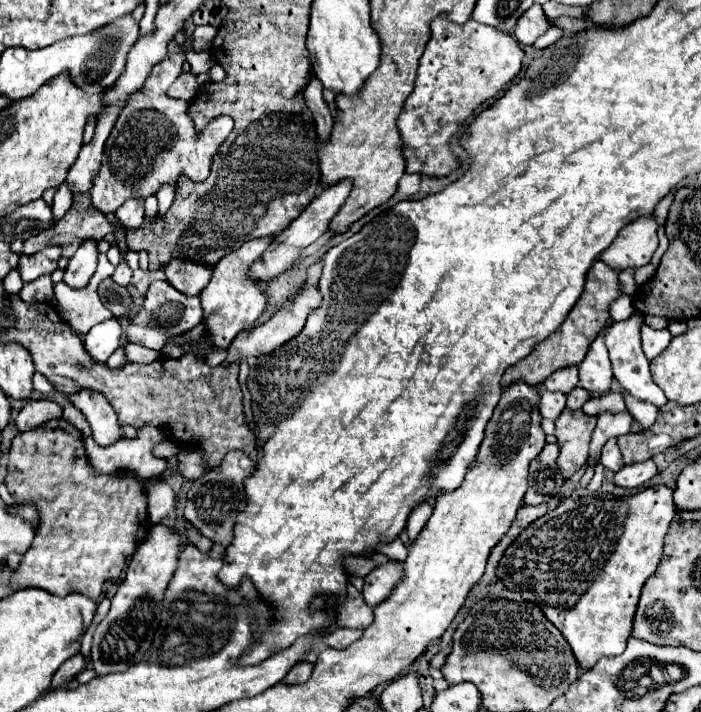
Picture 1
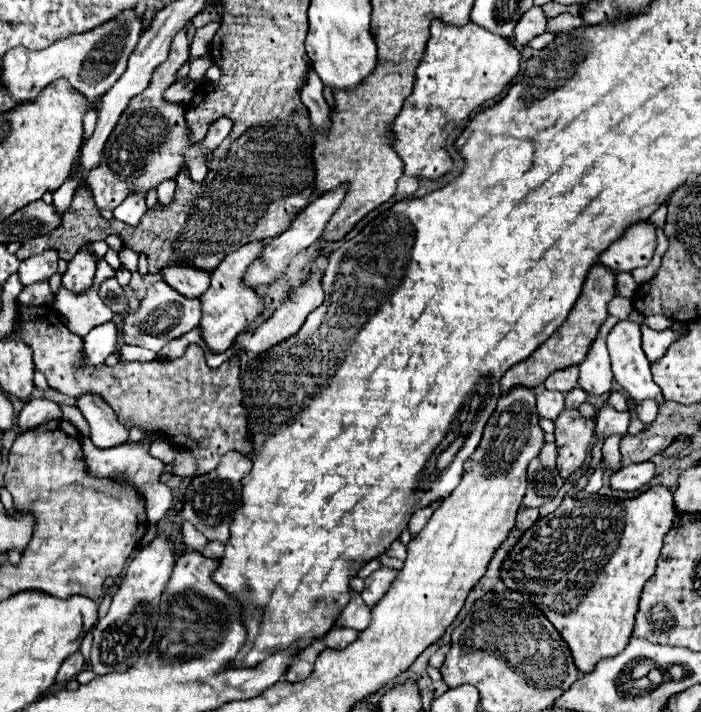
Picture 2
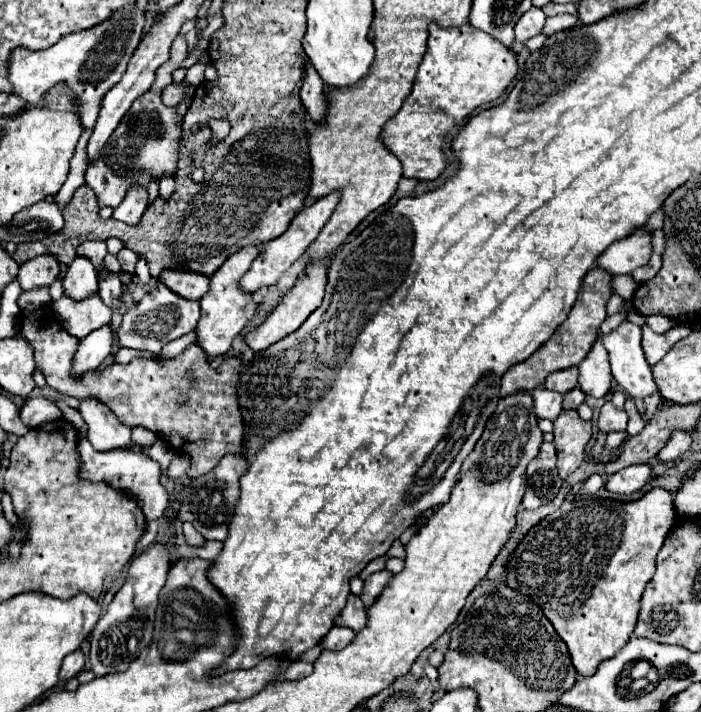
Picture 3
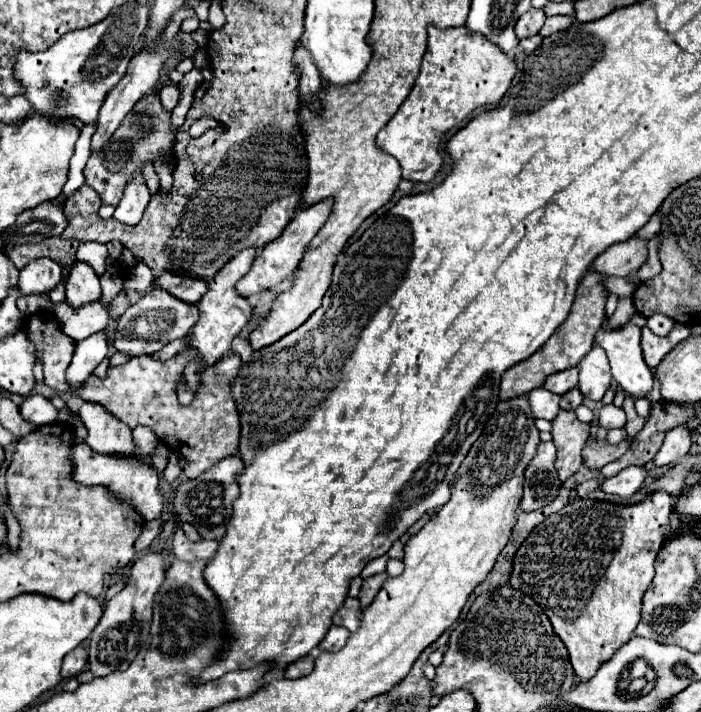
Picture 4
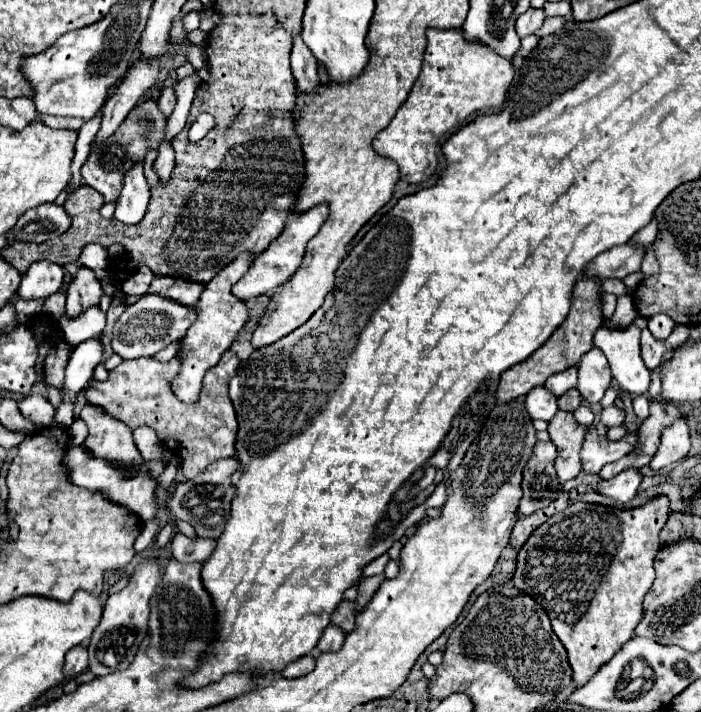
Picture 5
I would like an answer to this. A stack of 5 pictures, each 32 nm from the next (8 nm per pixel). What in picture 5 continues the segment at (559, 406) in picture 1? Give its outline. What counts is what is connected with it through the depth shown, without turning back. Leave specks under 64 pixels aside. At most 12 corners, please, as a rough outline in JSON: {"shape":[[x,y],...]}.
{"shape":[[540,386],[526,394],[534,420],[552,420],[558,398]]}

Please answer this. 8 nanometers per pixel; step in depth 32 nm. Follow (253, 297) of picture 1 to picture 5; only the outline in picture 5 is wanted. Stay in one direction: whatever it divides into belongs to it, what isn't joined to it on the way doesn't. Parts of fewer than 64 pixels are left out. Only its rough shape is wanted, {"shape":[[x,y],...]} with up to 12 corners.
{"shape":[[252,252],[226,264],[200,296],[198,320],[180,348],[180,402],[196,402],[218,364],[248,320],[232,286]]}

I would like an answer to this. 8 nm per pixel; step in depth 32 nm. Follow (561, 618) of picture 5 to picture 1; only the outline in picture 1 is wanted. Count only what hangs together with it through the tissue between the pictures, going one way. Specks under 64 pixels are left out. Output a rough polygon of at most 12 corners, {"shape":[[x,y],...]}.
{"shape":[[672,488],[566,498],[496,576],[582,668],[622,654]]}

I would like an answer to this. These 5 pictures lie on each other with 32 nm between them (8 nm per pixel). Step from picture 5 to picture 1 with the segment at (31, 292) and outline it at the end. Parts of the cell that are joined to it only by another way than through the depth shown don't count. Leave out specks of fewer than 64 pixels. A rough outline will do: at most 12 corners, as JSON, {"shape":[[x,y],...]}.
{"shape":[[46,246],[19,254],[20,276],[32,282],[58,268],[62,248]]}

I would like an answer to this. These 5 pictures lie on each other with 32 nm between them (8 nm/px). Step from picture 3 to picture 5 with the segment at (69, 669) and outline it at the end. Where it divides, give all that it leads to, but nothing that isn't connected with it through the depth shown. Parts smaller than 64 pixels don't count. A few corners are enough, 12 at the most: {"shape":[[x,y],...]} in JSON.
{"shape":[[80,644],[66,654],[64,676],[88,668],[88,650]]}

